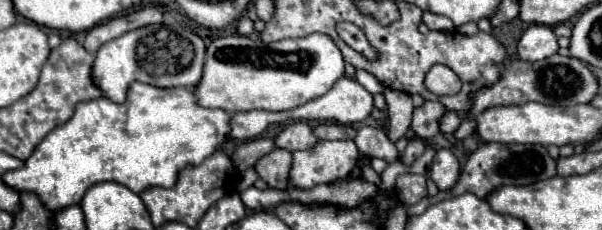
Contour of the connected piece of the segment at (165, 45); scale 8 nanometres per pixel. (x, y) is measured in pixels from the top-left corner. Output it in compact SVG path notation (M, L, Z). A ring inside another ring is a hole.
M145 25L101 45L93 63L93 83L115 103L125 101L129 83L141 81L155 87L195 87L201 81L205 43L193 31L183 35L167 25Z

